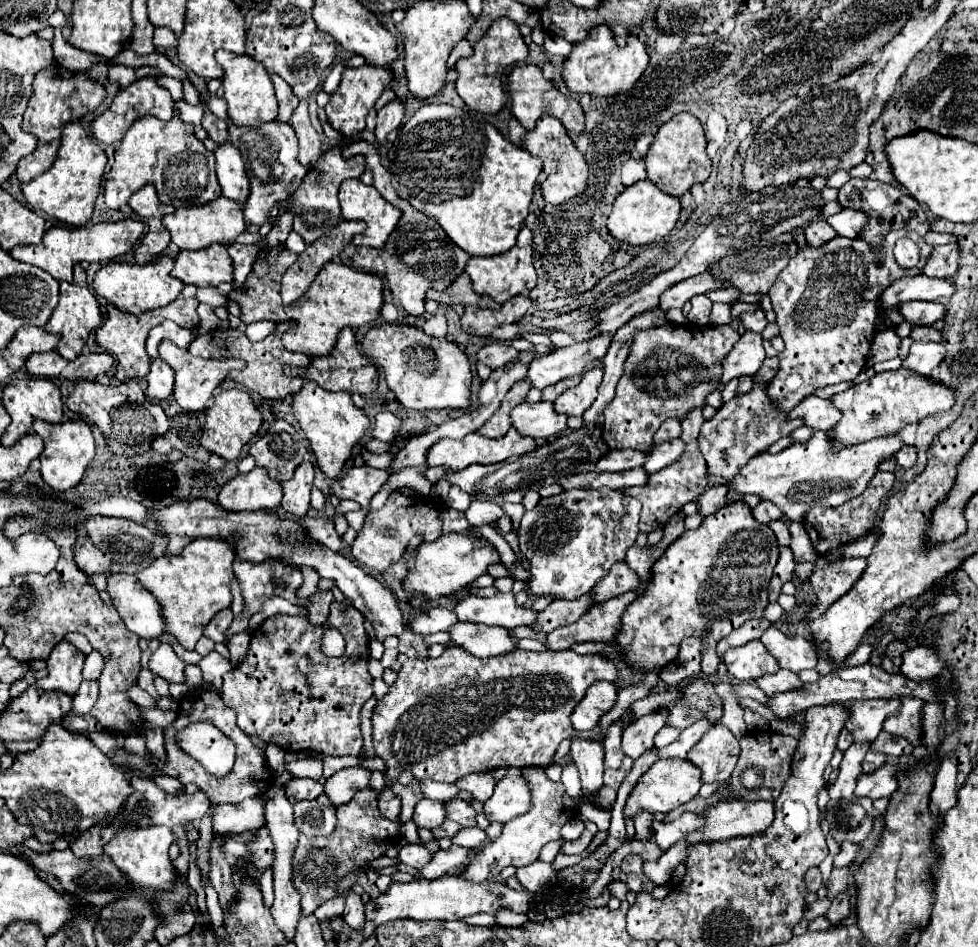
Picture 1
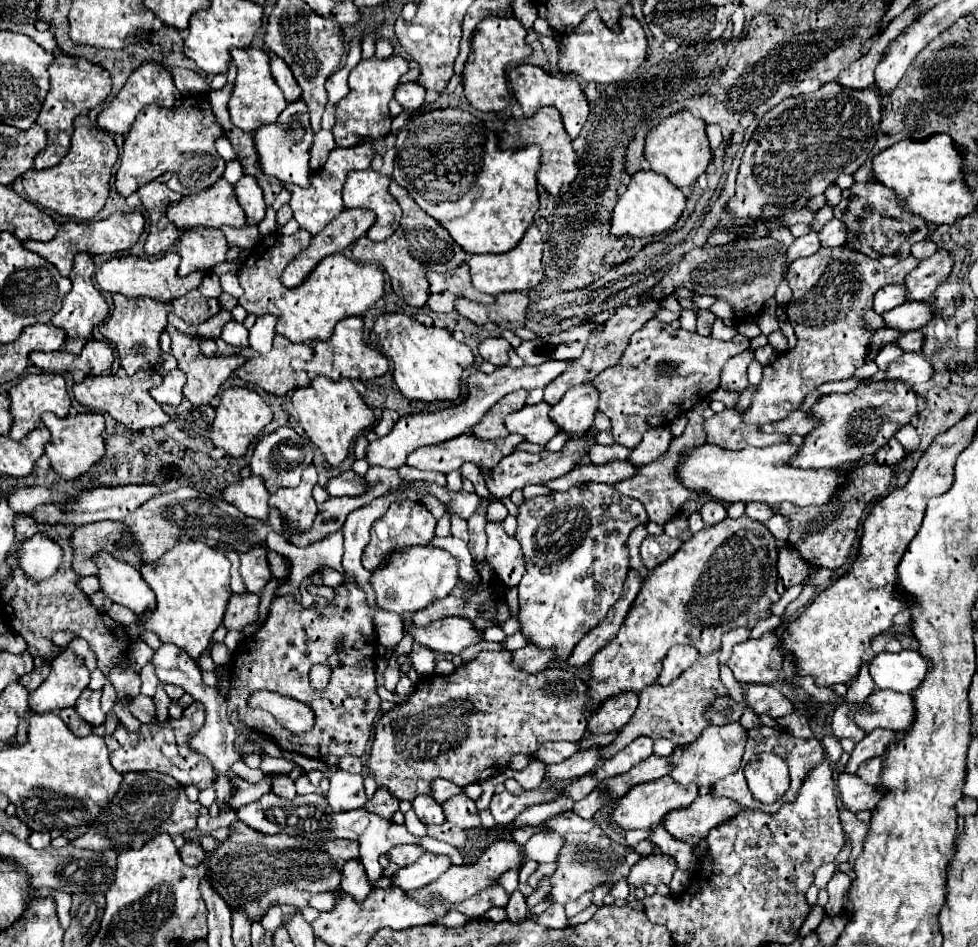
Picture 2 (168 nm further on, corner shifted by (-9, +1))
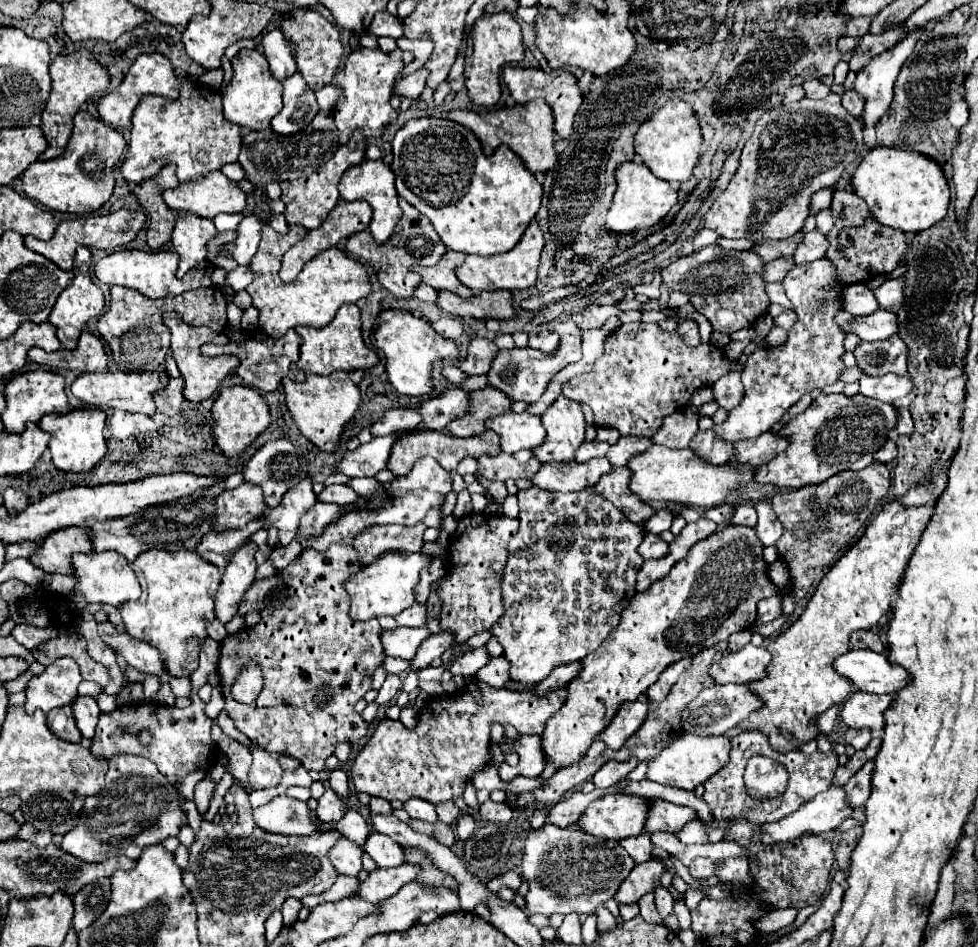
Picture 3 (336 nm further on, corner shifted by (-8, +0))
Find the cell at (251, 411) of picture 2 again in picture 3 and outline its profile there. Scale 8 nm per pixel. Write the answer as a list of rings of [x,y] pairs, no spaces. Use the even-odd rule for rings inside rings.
[[[243,385],[223,389],[211,407],[211,415],[213,415],[211,419],[213,439],[225,457],[241,455],[271,423],[265,399],[253,387],[243,387]]]

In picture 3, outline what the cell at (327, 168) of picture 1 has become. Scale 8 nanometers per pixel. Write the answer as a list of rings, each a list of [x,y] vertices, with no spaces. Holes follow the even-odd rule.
[[[355,133],[351,137],[351,141],[345,145],[345,147],[339,147],[335,157],[331,161],[327,161],[323,167],[319,167],[313,175],[309,177],[303,177],[303,179],[295,179],[295,181],[281,181],[281,201],[285,203],[285,219],[291,223],[291,225],[303,225],[305,229],[315,229],[319,227],[325,217],[335,209],[335,205],[339,203],[339,181],[345,173],[345,169],[353,167],[353,165],[359,165],[363,159],[365,159],[365,149],[367,149],[367,143],[365,143],[365,137],[363,133]]]

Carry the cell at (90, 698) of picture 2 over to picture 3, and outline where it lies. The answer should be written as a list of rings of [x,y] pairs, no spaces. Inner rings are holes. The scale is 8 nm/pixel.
[[[77,697],[73,703],[73,715],[77,721],[79,731],[83,733],[83,737],[93,737],[95,735],[95,725],[99,721],[101,709],[95,701],[95,697]]]

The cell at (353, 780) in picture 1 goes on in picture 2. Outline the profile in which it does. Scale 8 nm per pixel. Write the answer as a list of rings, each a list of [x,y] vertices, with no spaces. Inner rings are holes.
[[[336,770],[330,776],[330,790],[326,794],[328,806],[334,812],[348,812],[354,808],[362,808],[366,804],[364,794],[364,778],[362,774],[350,774],[344,770]]]

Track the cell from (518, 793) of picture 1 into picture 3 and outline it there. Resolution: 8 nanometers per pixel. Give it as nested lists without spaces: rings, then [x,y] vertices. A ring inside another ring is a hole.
[[[491,799],[481,803],[479,817],[491,823],[509,823],[511,821],[511,807],[507,803],[493,803]]]

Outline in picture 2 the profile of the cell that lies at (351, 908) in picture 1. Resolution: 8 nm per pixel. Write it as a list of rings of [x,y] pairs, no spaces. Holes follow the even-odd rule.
[[[352,858],[344,864],[344,868],[342,868],[342,890],[356,896],[356,900],[364,900],[364,896],[368,896],[368,892],[372,890],[368,876],[366,876],[366,870],[358,858]]]

